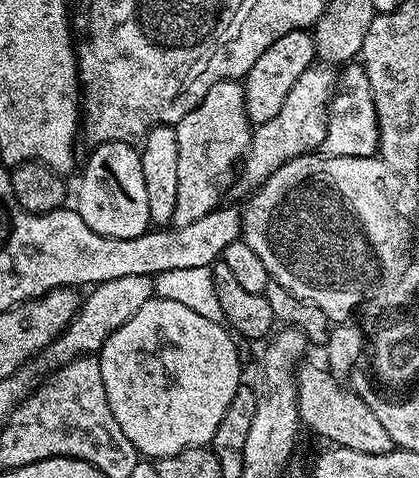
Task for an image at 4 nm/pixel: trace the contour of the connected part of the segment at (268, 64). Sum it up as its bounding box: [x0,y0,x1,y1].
[243,30,317,126]

